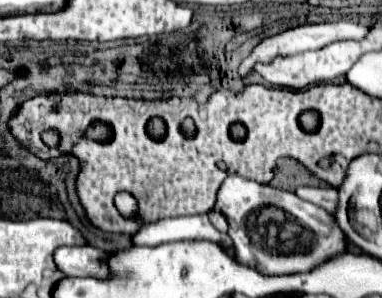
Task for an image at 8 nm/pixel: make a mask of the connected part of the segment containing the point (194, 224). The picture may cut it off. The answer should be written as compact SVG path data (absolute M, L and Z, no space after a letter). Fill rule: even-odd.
M191 215L191 217L167 217L159 221L141 223L139 230L132 235L137 246L157 246L181 239L207 239L219 243L221 247L231 247L231 239L227 233L219 233L207 215Z

